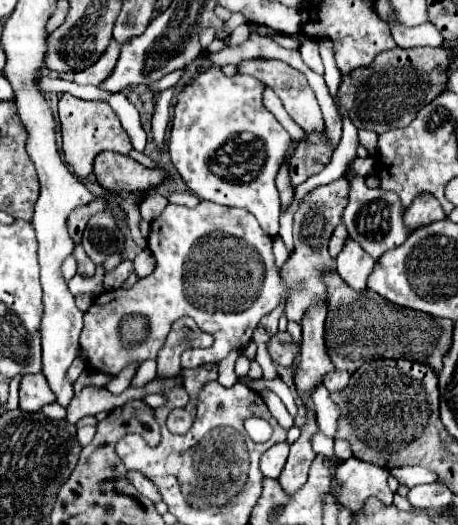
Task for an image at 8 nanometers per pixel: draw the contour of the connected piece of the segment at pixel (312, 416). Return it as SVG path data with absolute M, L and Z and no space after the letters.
M306 408L306 424L302 426L302 434L300 438L290 446L290 456L288 462L278 478L278 482L282 484L282 488L288 494L294 494L294 490L298 490L306 478L308 478L308 470L310 464L314 460L314 450L312 450L312 436L318 432L318 424L316 424L316 412L312 408Z

